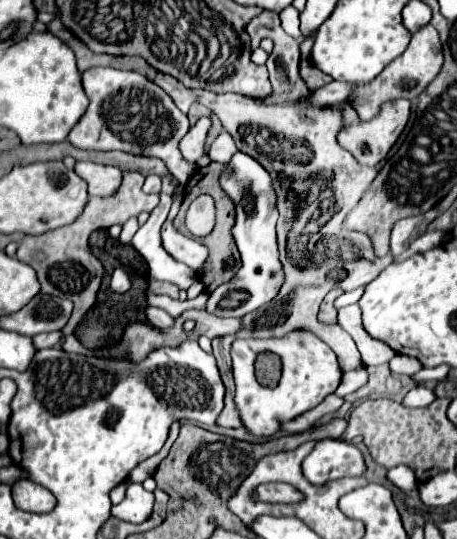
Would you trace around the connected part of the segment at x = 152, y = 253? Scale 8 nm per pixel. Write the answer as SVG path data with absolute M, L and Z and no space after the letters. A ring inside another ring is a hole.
M147 176L145 186L143 186L143 192L145 192L145 194L159 194L161 202L159 202L159 206L151 212L147 224L137 230L137 234L133 236L131 244L133 244L133 248L145 258L145 262L147 262L147 266L149 266L151 278L155 278L155 280L165 280L165 282L175 284L179 290L187 290L187 288L197 280L197 274L195 274L191 268L187 268L185 264L181 264L181 262L177 262L175 258L171 258L171 254L169 254L169 252L163 248L163 244L161 244L161 226L163 226L163 222L165 222L165 218L167 218L167 214L169 214L171 196L161 190L161 178L159 178L159 176Z

